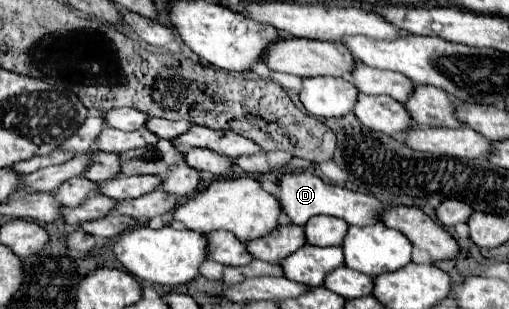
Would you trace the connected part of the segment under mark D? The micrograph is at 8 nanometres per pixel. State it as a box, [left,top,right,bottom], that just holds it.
[278,171,386,227]

